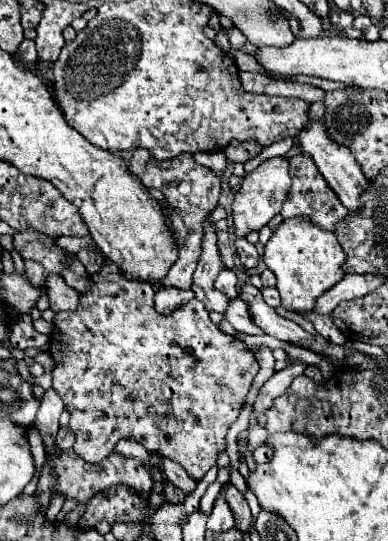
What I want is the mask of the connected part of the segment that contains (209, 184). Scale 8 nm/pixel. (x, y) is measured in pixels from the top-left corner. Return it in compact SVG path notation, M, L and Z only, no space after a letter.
M182 153L174 159L166 159L166 161L156 161L148 155L144 159L144 169L146 169L146 173L152 173L152 169L158 171L158 173L166 169L168 179L166 181L162 179L162 183L176 183L176 185L170 185L170 187L164 189L166 201L162 203L162 211L164 211L164 215L168 219L168 225L172 227L174 237L178 241L180 257L170 267L170 273L166 275L166 279L162 283L154 283L152 287L156 291L162 289L162 287L168 287L168 285L174 285L178 289L190 289L192 273L194 273L196 263L198 263L200 253L202 253L202 237L204 237L204 227L202 225L204 225L206 215L210 215L210 211L216 207L218 197L220 197L220 177L212 169L206 169L206 167L198 165L190 153Z

